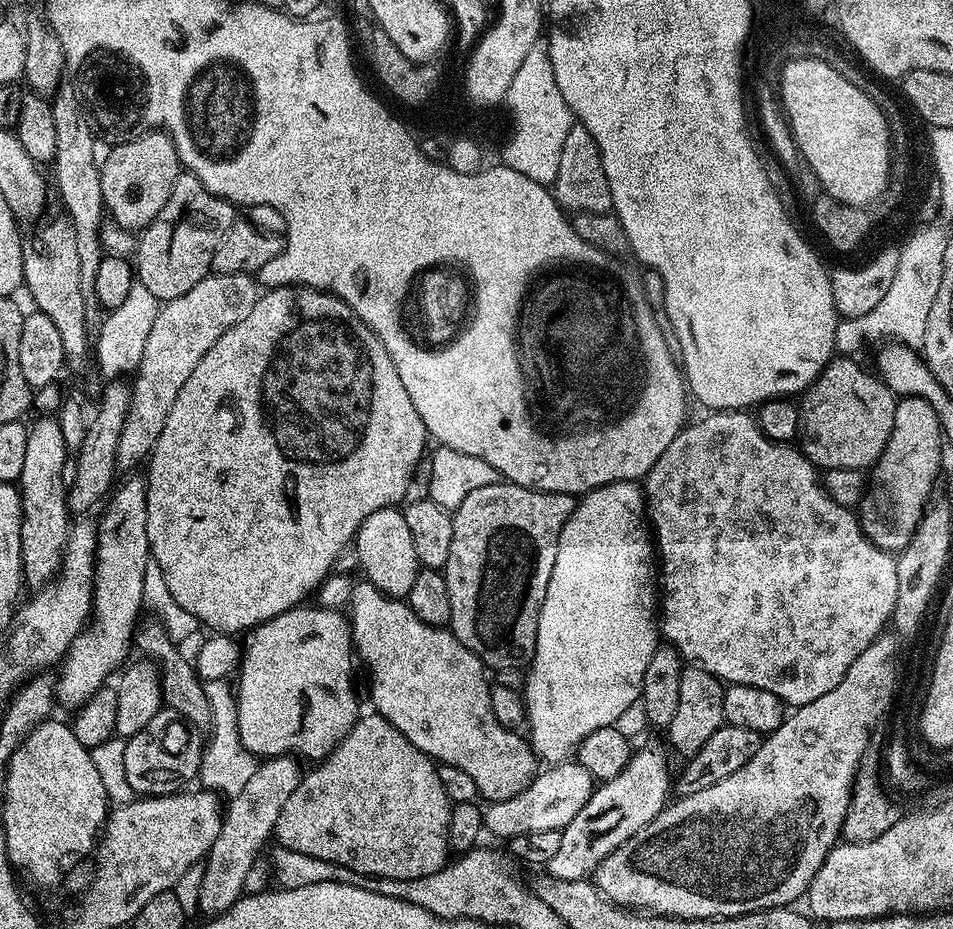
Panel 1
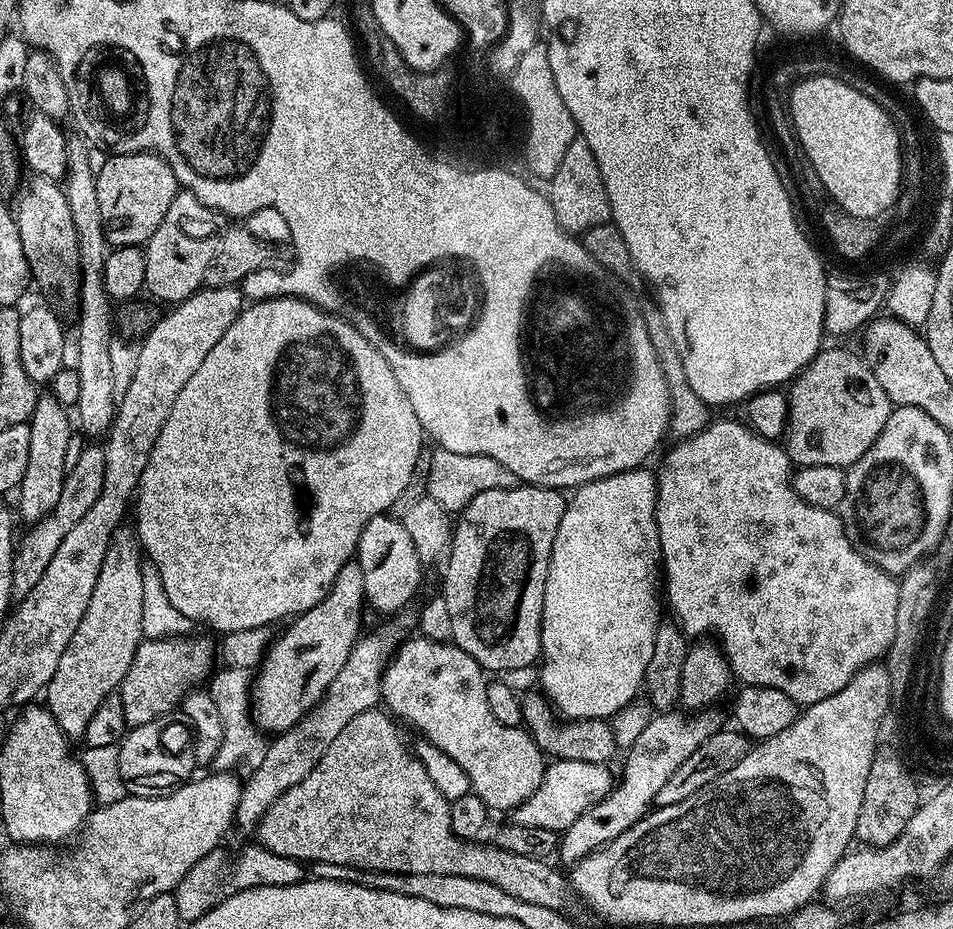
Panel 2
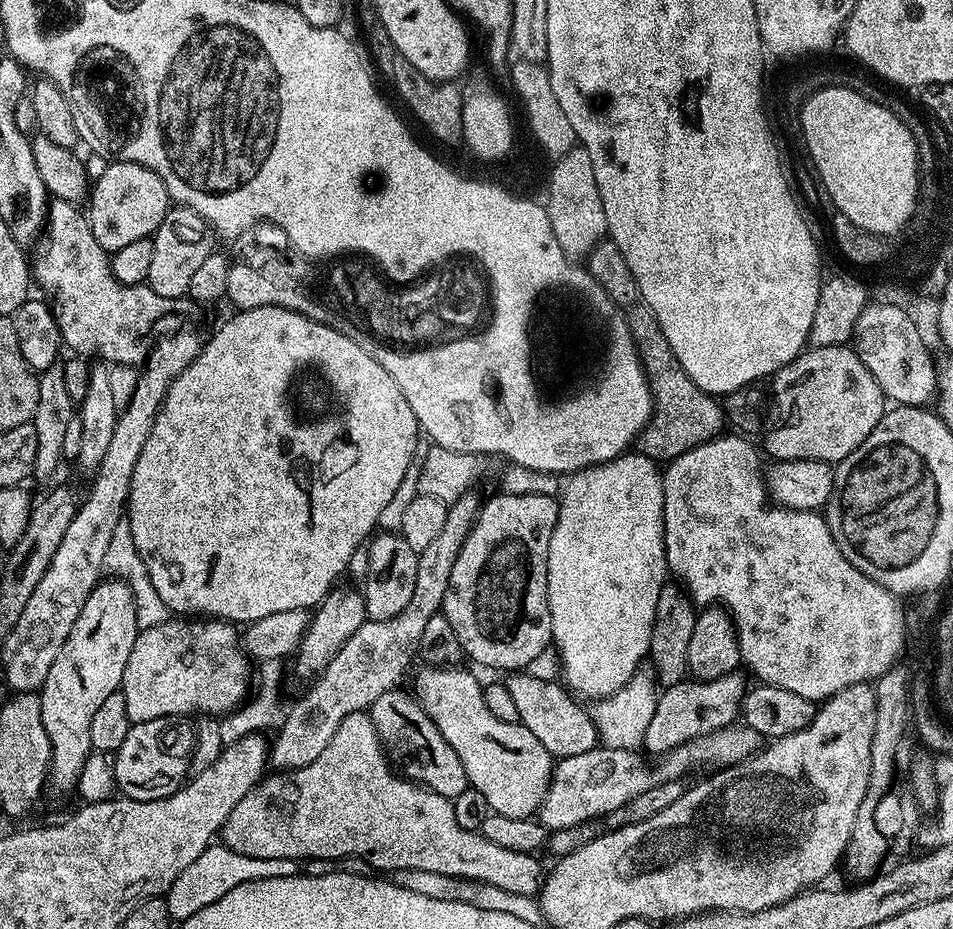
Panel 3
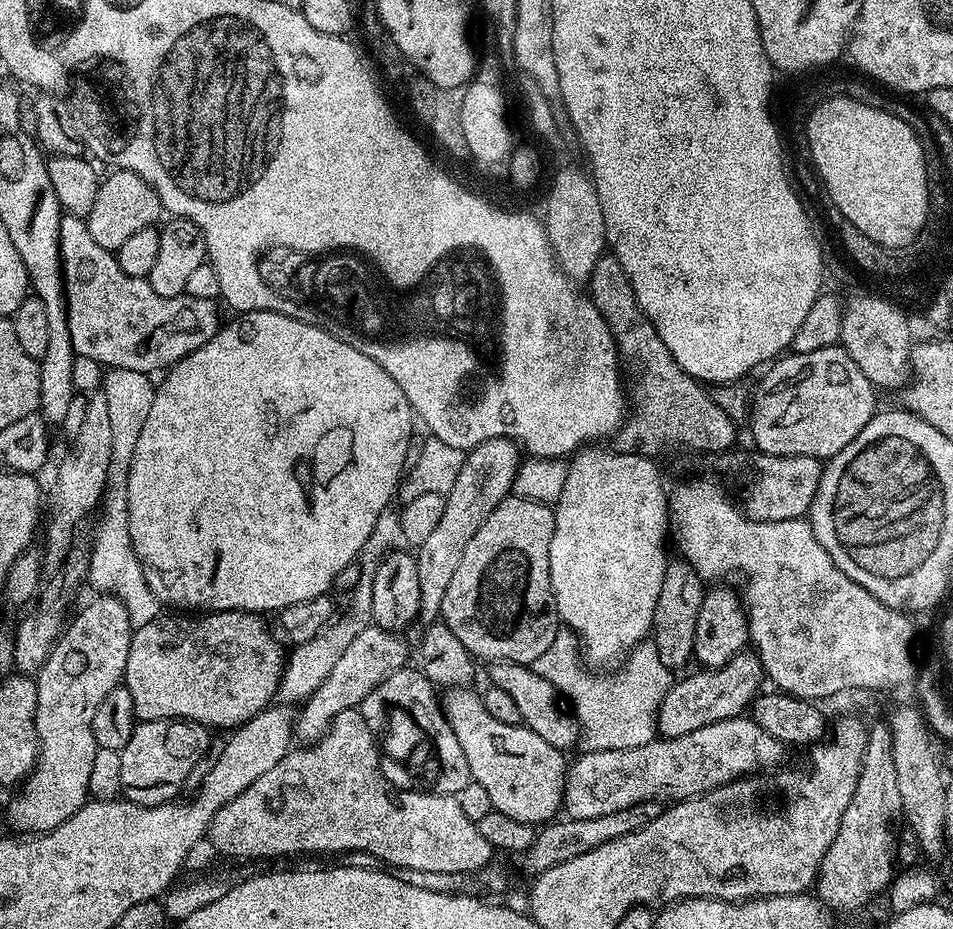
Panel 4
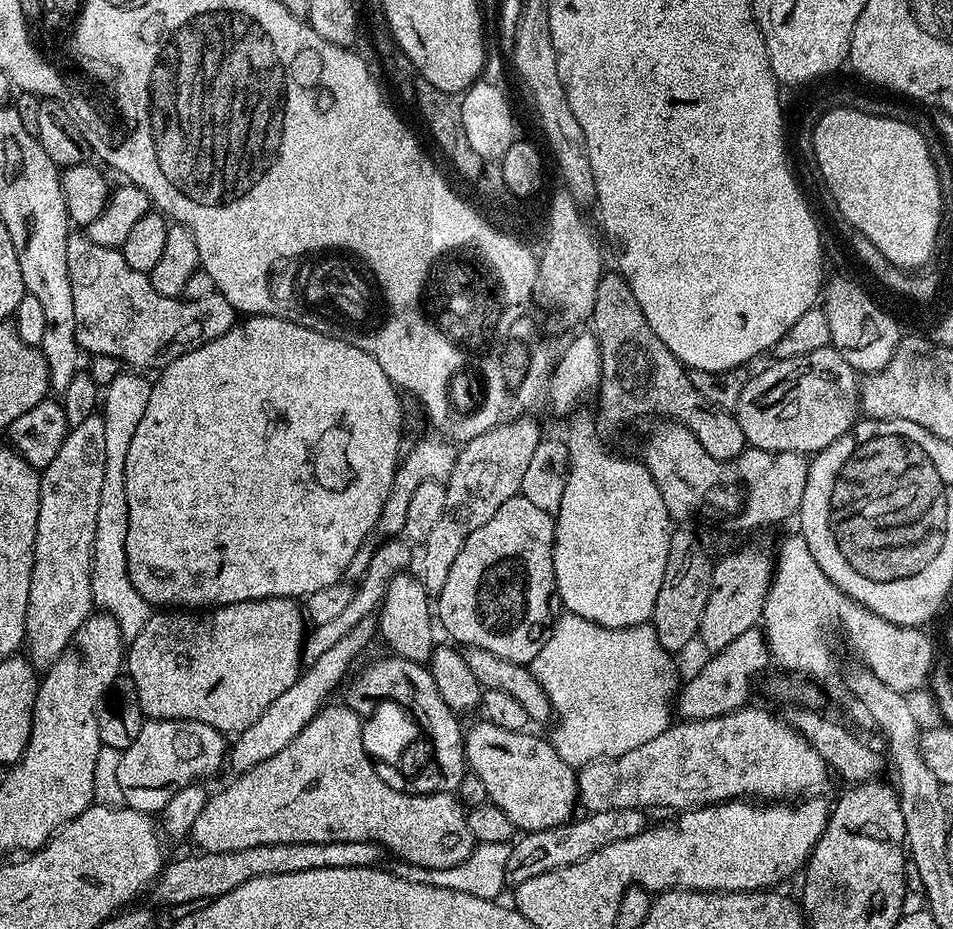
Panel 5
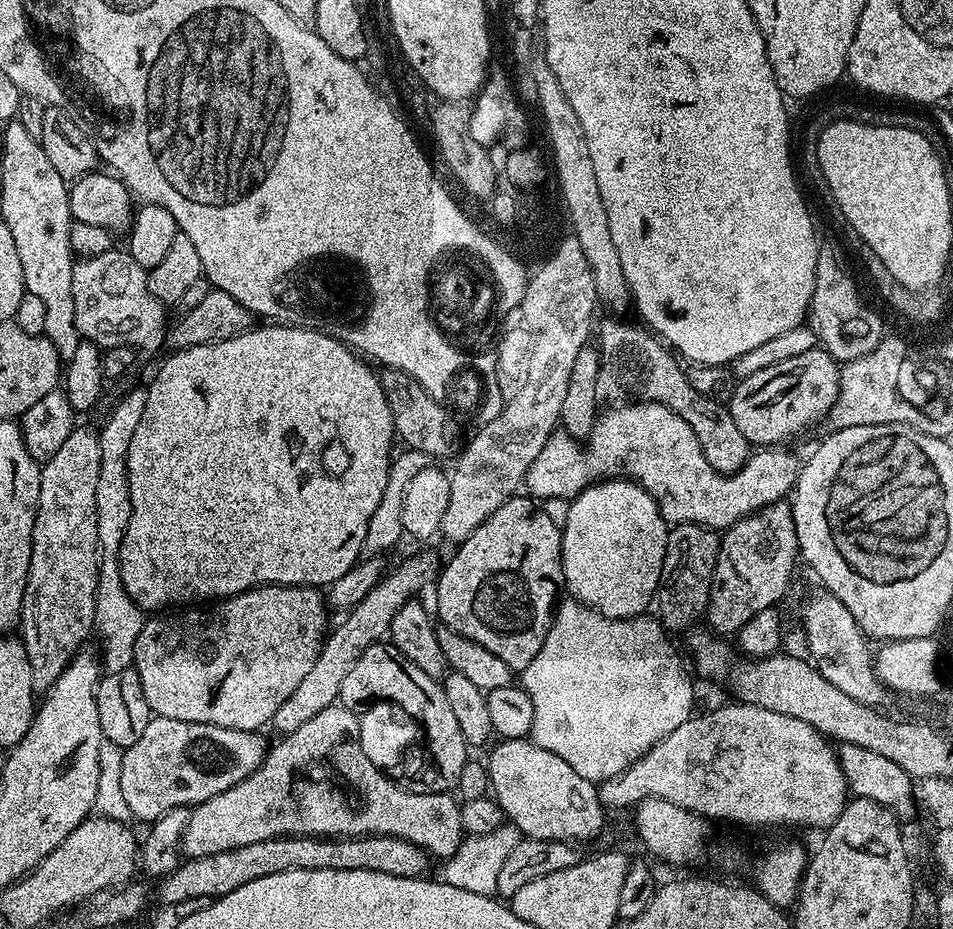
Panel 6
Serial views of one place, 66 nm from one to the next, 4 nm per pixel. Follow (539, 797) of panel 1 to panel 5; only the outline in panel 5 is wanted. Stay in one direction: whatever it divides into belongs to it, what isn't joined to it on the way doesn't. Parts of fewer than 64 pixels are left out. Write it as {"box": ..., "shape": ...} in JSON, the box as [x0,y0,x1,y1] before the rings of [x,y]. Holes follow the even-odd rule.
{"box":[578,706,830,813],"shape":[[[745,706],[718,718],[673,723],[658,738],[621,756],[594,760],[578,772],[578,800],[589,813],[623,808],[676,808],[691,810],[723,800],[755,798],[760,802],[784,802],[789,798],[808,798],[830,777],[822,754],[788,725],[787,719],[771,716],[764,708]]]}

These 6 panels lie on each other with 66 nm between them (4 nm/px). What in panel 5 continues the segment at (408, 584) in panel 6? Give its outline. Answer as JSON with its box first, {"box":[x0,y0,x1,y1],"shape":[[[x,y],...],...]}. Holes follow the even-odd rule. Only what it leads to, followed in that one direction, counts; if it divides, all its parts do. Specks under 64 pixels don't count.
{"box":[230,615,377,773],"shape":[[[371,615],[366,616],[336,646],[332,646],[316,662],[309,663],[294,686],[290,686],[290,690],[284,691],[279,698],[274,698],[274,702],[270,702],[270,706],[262,710],[262,718],[258,718],[258,722],[239,733],[233,739],[236,740],[233,744],[231,741],[230,768],[232,764],[233,773],[250,772],[254,766],[266,762],[266,758],[274,758],[278,750],[286,750],[286,746],[290,746],[290,742],[294,742],[298,734],[302,734],[304,727],[318,715],[321,708],[333,699],[332,691],[343,680],[360,651],[371,642],[372,636],[374,640],[377,632],[377,621]]]}

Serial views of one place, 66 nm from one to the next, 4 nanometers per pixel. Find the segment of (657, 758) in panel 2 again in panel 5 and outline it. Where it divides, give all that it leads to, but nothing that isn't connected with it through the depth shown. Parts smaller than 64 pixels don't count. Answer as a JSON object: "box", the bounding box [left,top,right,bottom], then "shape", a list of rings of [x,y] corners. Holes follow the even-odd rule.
{"box":[674,627,770,721],"shape":[[[759,627],[745,630],[730,646],[709,655],[709,660],[689,678],[683,681],[674,700],[674,708],[681,721],[718,718],[722,714],[736,712],[749,703],[752,683],[770,668],[768,640]]]}

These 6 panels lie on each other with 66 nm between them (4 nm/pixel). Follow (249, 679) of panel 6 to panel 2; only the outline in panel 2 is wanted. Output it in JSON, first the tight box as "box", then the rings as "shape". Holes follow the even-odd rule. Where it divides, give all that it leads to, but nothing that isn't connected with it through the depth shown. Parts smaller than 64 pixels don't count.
{"box":[118,634,214,728],"shape":[[[189,634],[186,636],[167,636],[164,640],[149,640],[147,638],[140,641],[138,650],[130,662],[130,670],[122,678],[118,695],[122,698],[122,714],[124,722],[128,728],[137,728],[146,722],[154,722],[167,717],[172,707],[179,705],[183,701],[184,693],[189,691],[190,685],[200,686],[200,684],[213,675],[212,656],[214,660],[214,644],[211,644],[204,636]]]}

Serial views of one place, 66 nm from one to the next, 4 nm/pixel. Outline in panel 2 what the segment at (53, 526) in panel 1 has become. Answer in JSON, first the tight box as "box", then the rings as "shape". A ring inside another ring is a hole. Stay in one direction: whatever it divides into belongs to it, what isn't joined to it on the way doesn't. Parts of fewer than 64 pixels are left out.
{"box":[18,394,74,522],"shape":[[[40,394],[37,395],[32,417],[27,423],[30,426],[30,454],[26,461],[26,474],[22,474],[18,489],[18,516],[19,519],[21,516],[22,519],[28,520],[27,522],[35,522],[50,514],[61,497],[65,477],[65,451],[74,433],[74,420],[69,409],[60,404],[53,395]]]}

